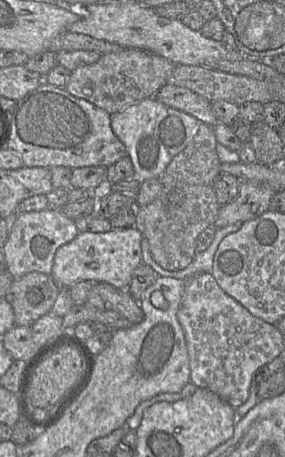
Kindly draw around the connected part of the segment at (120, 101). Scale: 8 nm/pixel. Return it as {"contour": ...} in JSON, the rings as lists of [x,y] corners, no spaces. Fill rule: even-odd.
{"contour":[[[124,48],[115,53],[101,54],[97,62],[77,67],[70,74],[65,89],[74,97],[84,99],[110,115],[154,97],[167,84],[175,65],[156,54]]]}

